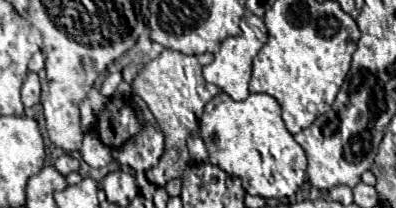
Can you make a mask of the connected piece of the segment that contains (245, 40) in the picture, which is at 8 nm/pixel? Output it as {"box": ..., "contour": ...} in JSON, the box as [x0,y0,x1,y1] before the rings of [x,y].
{"box":[203,23,265,101],"contour":[[[243,23],[243,33],[237,37],[227,37],[221,43],[215,61],[203,67],[203,77],[207,83],[221,87],[231,99],[243,101],[249,97],[251,61],[265,45],[251,25]]]}

